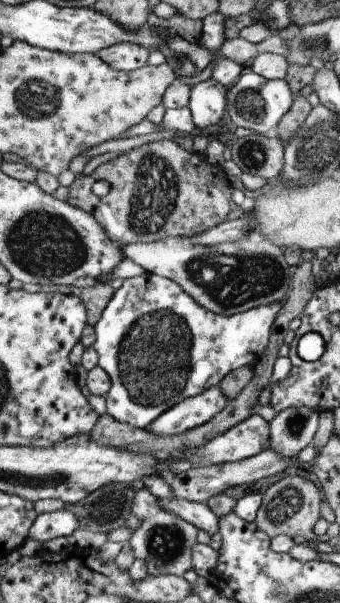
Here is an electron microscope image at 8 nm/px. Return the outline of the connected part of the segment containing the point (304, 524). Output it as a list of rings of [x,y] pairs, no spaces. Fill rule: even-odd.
[[[299,475],[287,477],[267,488],[263,495],[263,505],[259,509],[255,523],[270,538],[278,535],[303,536],[305,540],[310,541],[317,536],[314,533],[315,523],[321,518],[324,495],[322,489],[319,489],[311,479],[303,479]]]

